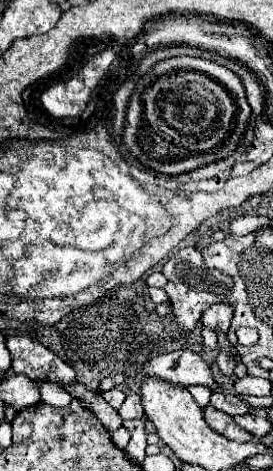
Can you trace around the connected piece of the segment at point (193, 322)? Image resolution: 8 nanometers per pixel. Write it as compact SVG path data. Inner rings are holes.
M169 282L165 286L165 292L171 300L175 322L185 334L191 334L197 328L203 310L207 310L213 302L225 301L220 295L209 291L197 292L193 288L187 288L186 284L175 282Z

